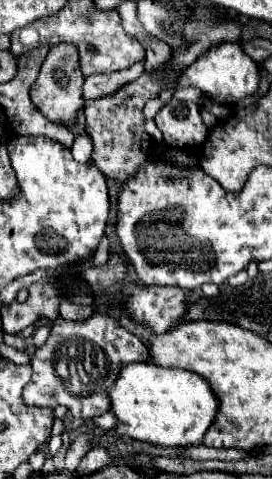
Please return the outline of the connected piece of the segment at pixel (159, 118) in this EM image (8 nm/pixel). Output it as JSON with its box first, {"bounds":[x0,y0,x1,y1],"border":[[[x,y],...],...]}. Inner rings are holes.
{"bounds":[154,101,208,147],"border":[[[176,101],[166,103],[154,117],[164,141],[174,147],[194,147],[204,143],[208,127],[200,117],[200,105]]]}

